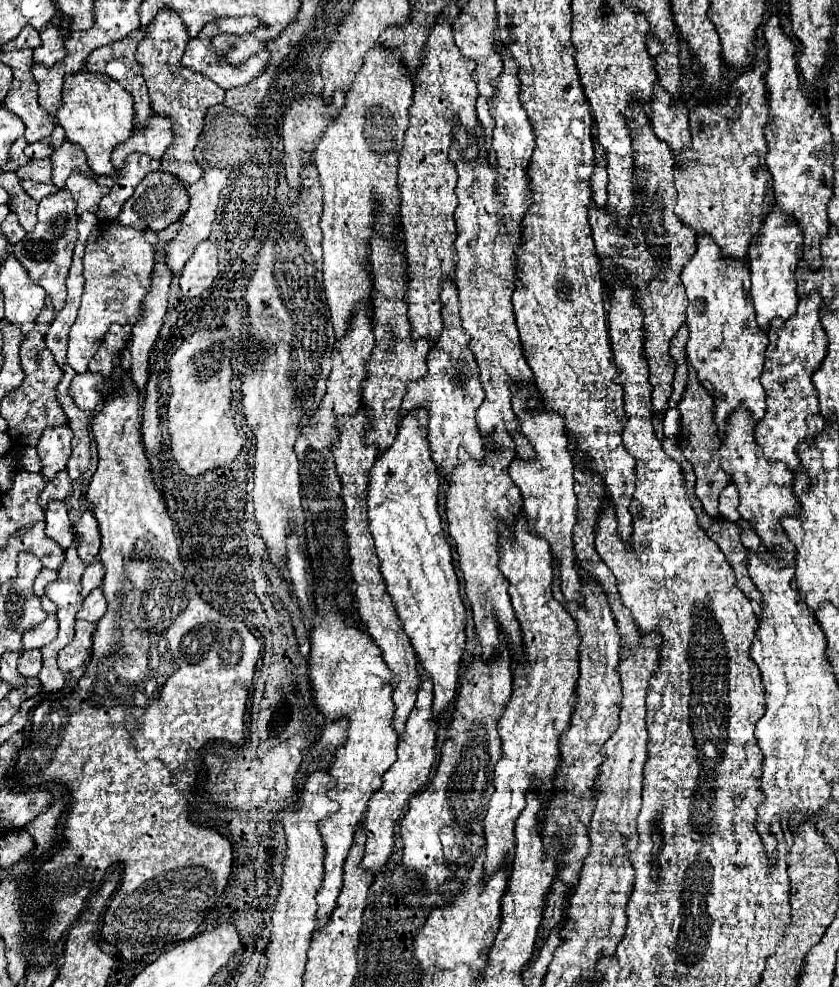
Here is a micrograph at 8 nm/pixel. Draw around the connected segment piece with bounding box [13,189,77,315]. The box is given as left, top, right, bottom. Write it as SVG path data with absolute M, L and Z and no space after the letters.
M63 189L51 197L45 197L37 209L37 217L39 217L37 227L31 233L27 233L19 243L13 245L13 255L27 269L31 281L41 285L47 291L47 295L53 303L55 315L63 309L65 297L67 297L65 277L67 277L67 271L71 267L71 255L73 255L75 241L77 241L75 207L77 207L77 201L71 197L71 193L67 189Z

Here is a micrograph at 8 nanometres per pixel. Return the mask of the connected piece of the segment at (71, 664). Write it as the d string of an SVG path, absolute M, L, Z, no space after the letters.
M79 619L75 623L75 637L73 641L63 647L59 651L59 657L57 657L57 663L63 671L73 671L75 667L81 667L89 653L91 653L91 635L93 635L93 629L95 625L85 621L85 619Z

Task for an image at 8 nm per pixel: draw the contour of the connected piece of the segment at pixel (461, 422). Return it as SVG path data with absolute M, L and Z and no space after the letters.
M451 279L443 281L441 303L443 303L443 309L441 309L443 333L429 351L429 357L427 357L429 371L423 379L409 385L407 395L401 403L401 411L403 413L417 411L417 409L427 411L427 417L429 417L429 423L427 423L429 437L427 439L431 443L431 457L437 465L437 471L447 479L455 471L455 467L461 463L457 457L459 447L465 447L465 451L477 461L485 459L483 441L481 441L477 421L475 421L475 411L483 403L485 393L481 389L475 357L469 349L469 335L461 325L457 289Z

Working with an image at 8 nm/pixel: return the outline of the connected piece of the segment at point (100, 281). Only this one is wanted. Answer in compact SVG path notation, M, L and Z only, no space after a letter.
M101 221L89 235L85 245L85 291L77 321L69 329L69 353L67 361L75 373L87 373L91 357L103 343L109 325L119 323L131 327L139 321L143 311L143 299L151 291L151 273L155 265L153 245L145 239L143 231L123 227L115 221Z

